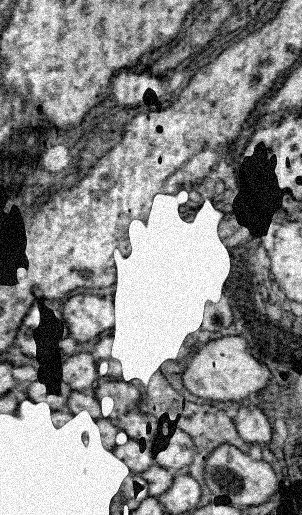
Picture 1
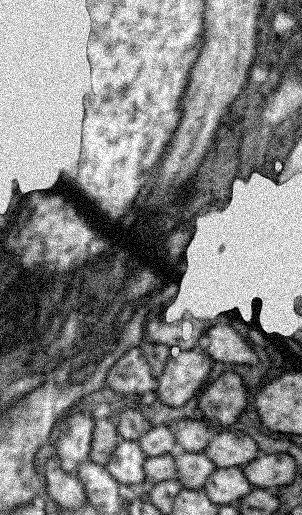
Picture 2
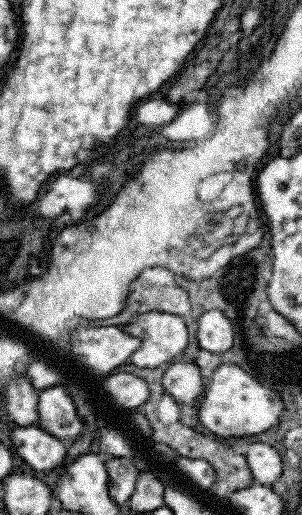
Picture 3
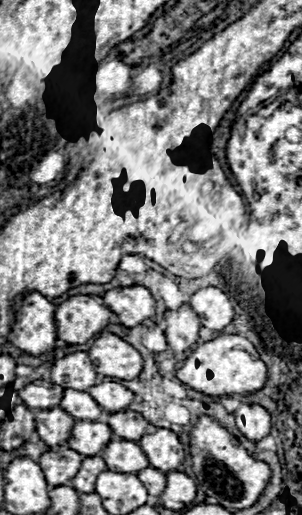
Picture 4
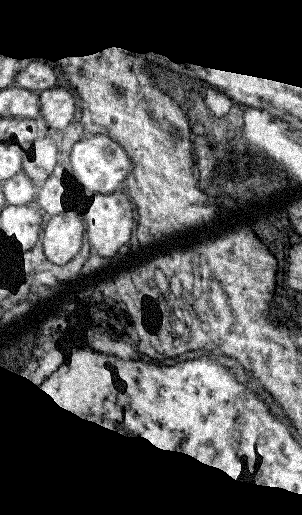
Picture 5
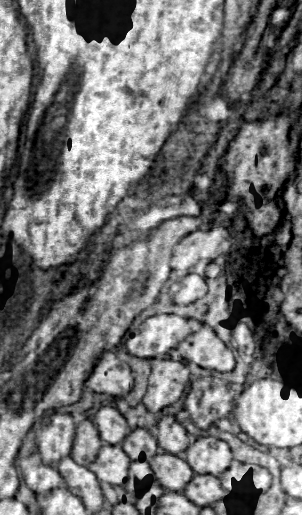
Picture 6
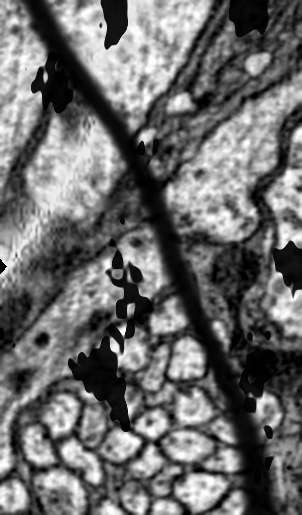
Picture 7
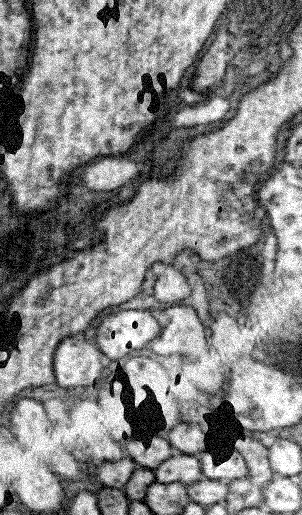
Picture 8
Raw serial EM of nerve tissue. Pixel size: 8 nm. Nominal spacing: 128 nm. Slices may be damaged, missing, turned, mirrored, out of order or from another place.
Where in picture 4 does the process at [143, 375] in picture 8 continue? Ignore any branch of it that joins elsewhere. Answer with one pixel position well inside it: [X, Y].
[113, 358]

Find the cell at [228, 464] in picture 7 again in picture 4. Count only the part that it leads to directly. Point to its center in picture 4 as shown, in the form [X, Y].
[121, 457]

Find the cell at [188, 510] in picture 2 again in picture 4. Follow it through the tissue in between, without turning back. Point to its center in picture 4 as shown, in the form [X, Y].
[121, 493]

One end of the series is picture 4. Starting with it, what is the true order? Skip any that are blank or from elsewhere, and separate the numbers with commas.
4, 1, 5, 3, 8, 7, 6, 2

